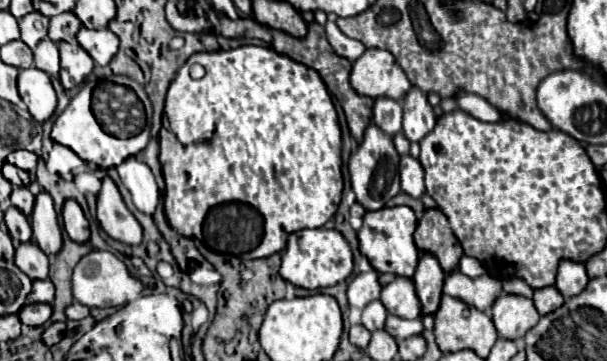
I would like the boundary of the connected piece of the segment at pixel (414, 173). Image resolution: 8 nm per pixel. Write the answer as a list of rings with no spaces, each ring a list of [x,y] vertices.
[[[401,156],[399,162],[399,174],[401,174],[401,190],[413,198],[419,198],[425,192],[425,170],[419,160],[413,156]]]

